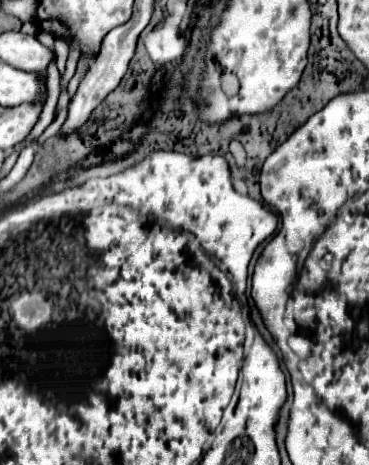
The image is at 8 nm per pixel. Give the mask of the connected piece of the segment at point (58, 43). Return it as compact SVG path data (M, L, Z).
M58 38L55 39L54 46L57 55L57 68L59 70L60 76L62 77L65 71L66 61L69 54L69 46L66 44L66 42L64 42L64 40L60 40Z

